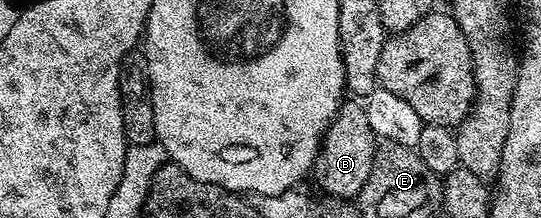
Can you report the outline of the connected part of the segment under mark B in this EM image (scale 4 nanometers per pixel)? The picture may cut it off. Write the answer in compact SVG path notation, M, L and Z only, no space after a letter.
M345 103L337 119L333 120L324 137L318 157L320 184L329 193L329 197L351 201L359 197L360 191L372 174L378 155L378 137L370 126L370 118L363 107Z

